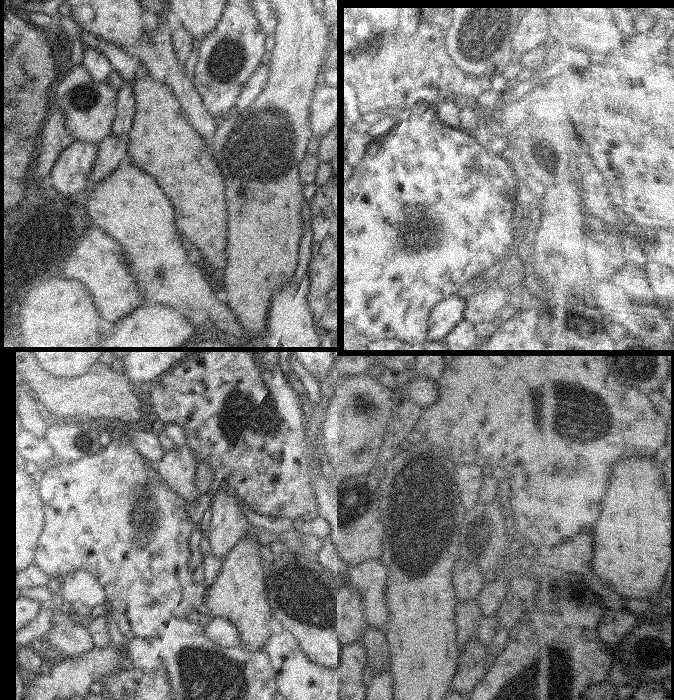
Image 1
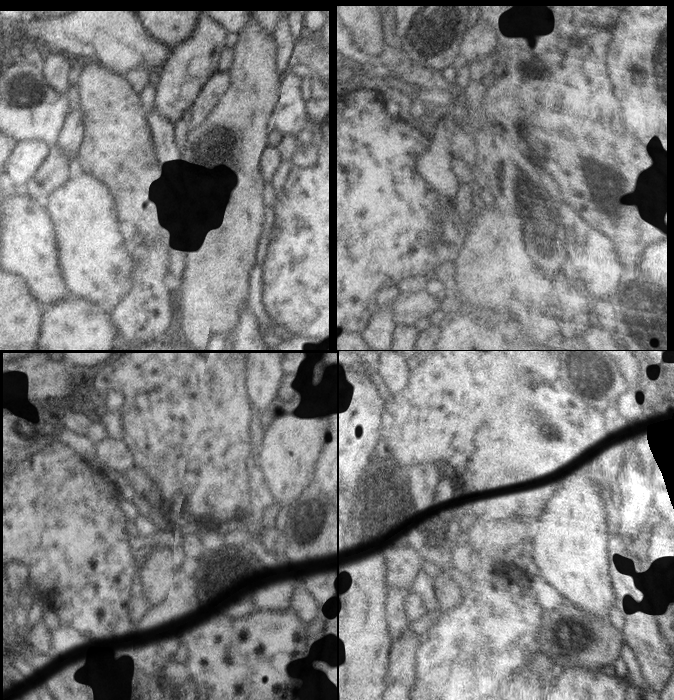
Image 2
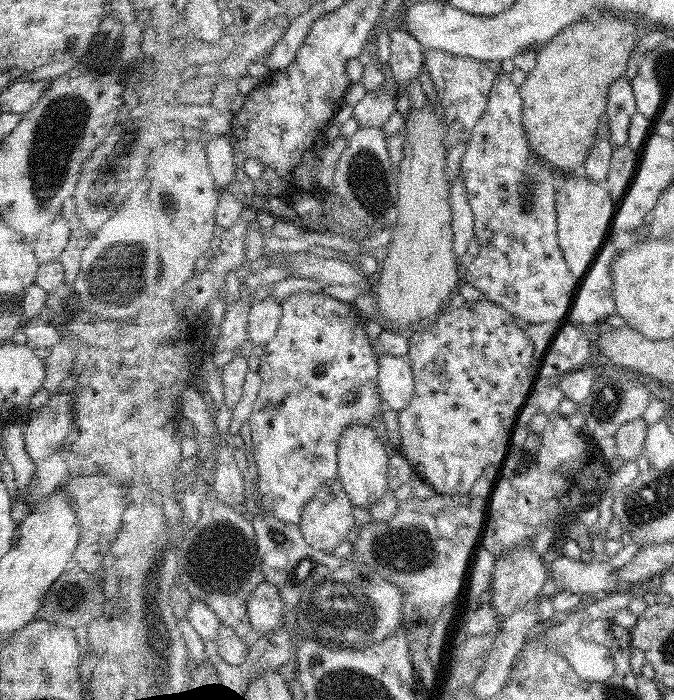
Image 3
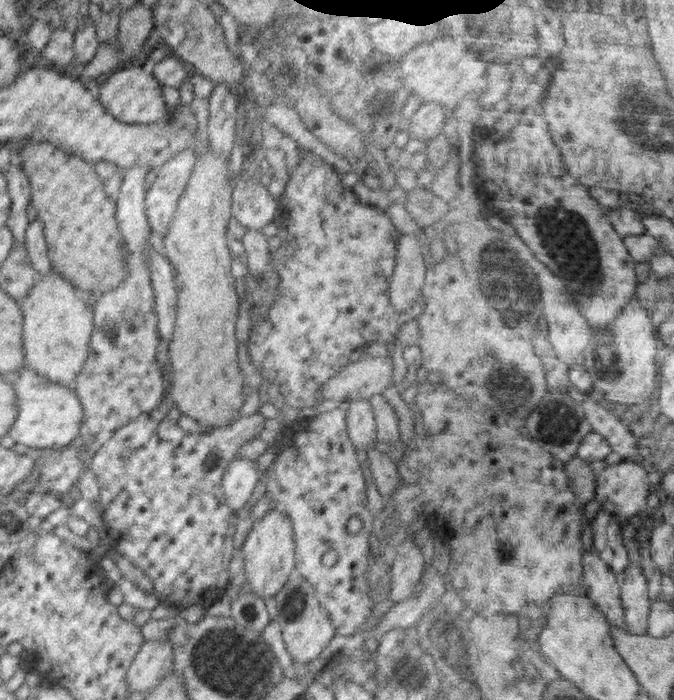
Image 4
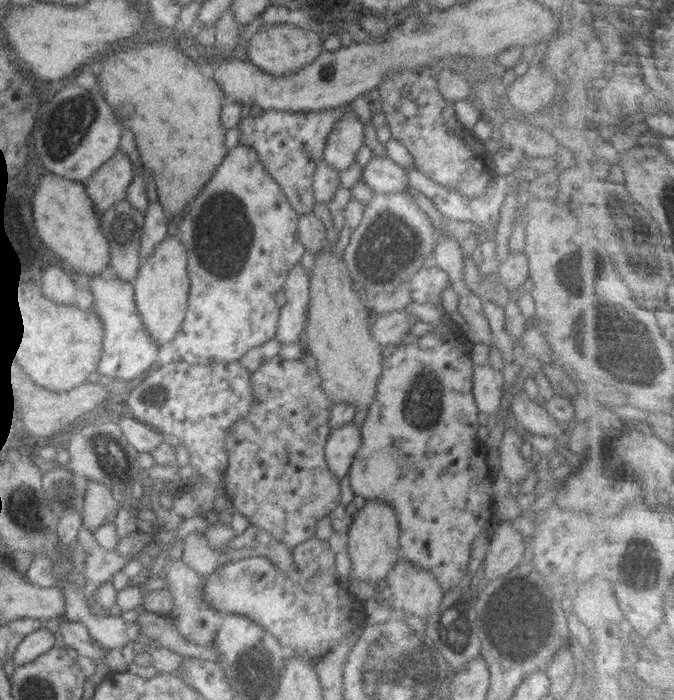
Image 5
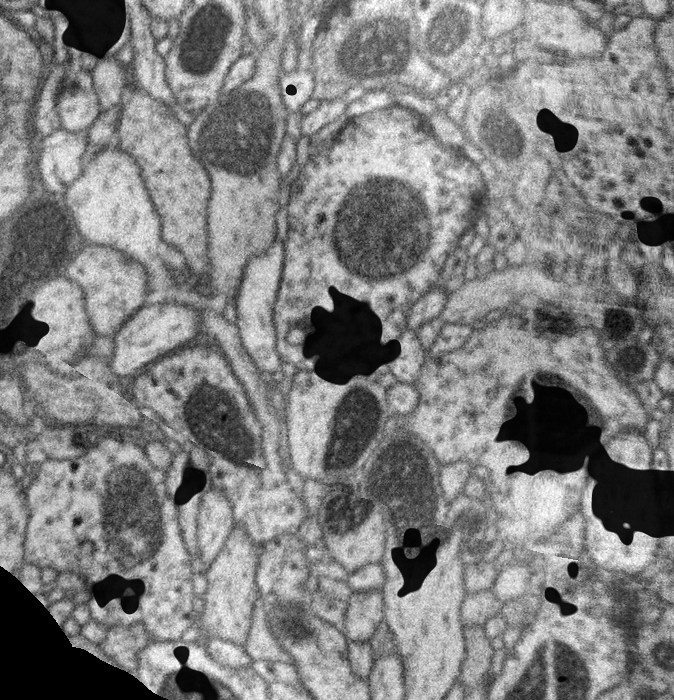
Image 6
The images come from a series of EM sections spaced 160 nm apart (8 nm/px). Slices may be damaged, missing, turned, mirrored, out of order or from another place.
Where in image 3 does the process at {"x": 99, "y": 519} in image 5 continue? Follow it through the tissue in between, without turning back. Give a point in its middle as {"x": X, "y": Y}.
{"x": 629, "y": 437}

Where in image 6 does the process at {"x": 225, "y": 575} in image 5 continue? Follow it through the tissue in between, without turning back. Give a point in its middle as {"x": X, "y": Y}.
{"x": 321, "y": 654}

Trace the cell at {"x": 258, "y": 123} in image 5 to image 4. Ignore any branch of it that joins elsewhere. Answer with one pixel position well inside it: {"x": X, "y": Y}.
{"x": 162, "y": 199}

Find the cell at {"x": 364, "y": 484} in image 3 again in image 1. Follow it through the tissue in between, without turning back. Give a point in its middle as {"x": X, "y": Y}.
{"x": 345, "y": 429}

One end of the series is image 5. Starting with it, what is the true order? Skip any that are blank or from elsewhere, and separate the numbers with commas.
5, 3, 4, 2, 1, 6

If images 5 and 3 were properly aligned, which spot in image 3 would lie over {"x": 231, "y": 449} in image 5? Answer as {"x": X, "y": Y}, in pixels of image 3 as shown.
{"x": 513, "y": 399}

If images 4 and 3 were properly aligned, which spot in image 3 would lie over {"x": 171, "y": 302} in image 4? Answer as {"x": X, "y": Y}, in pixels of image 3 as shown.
{"x": 466, "y": 187}

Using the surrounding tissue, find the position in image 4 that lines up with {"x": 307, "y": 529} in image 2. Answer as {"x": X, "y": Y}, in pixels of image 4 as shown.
{"x": 292, "y": 599}

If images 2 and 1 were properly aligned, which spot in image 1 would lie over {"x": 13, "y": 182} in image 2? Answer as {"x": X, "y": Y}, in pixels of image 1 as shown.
{"x": 61, "y": 188}

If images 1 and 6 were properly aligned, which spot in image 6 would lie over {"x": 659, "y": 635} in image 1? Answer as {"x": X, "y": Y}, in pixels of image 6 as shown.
{"x": 666, "y": 644}

